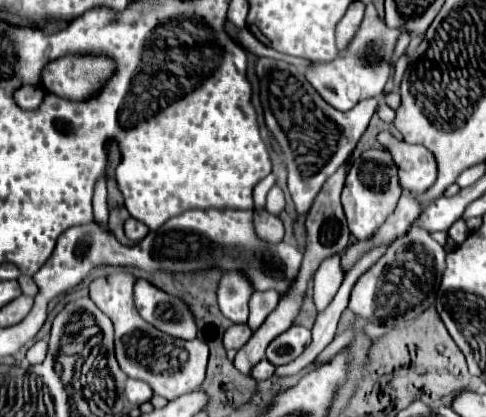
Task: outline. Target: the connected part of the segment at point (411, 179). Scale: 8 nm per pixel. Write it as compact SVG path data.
M380 132L378 140L390 150L392 158L396 158L400 182L404 190L412 190L414 194L424 194L436 182L436 158L426 146L412 146L406 142L394 140L388 132Z

